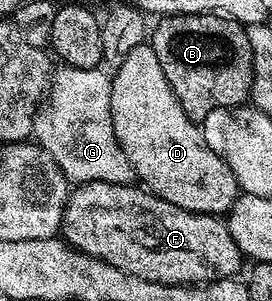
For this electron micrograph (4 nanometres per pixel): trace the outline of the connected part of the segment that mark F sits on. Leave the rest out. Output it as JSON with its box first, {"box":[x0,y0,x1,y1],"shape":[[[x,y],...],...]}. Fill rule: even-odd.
{"box":[60,181,242,285],"shape":[[[86,181],[77,184],[69,192],[60,233],[73,249],[110,263],[130,275],[138,275],[147,281],[159,281],[161,285],[192,285],[232,279],[239,274],[236,272],[242,262],[240,245],[219,216],[191,213],[182,207],[174,207],[174,203],[166,203],[166,199],[155,197],[136,183],[119,185]]]}

